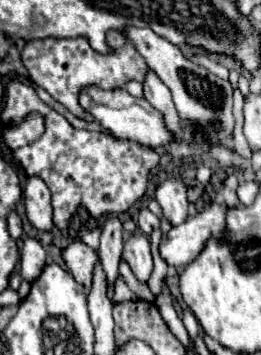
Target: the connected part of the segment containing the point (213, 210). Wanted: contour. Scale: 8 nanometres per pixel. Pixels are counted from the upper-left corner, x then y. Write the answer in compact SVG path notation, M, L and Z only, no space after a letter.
M212 203L198 215L188 217L182 225L172 227L160 241L160 257L174 267L184 267L188 261L194 261L196 253L204 249L204 241L224 229L224 209L228 207Z

